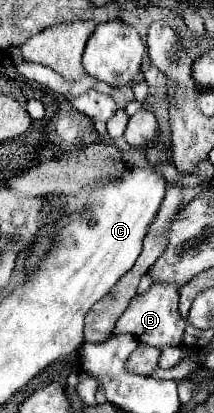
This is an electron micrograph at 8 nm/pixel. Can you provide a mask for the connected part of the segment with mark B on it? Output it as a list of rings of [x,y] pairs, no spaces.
[[[153,283],[145,293],[135,295],[125,309],[125,313],[119,317],[119,321],[113,327],[113,335],[129,333],[135,335],[139,341],[149,343],[153,347],[167,347],[167,345],[181,345],[183,343],[183,329],[187,325],[185,319],[179,315],[179,303],[177,303],[179,289],[169,283]]]

